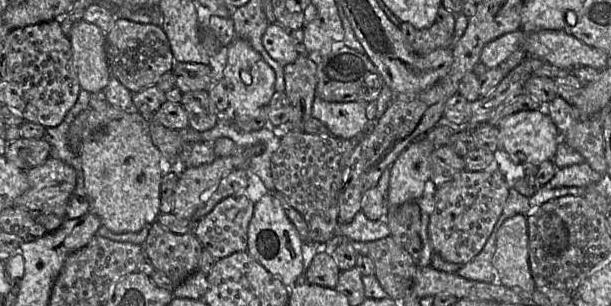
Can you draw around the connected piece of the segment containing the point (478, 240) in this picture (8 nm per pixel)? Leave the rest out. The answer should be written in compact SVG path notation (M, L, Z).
M498 167L481 172L463 170L434 193L434 210L428 233L434 249L448 262L464 265L484 247L509 195L509 186Z

